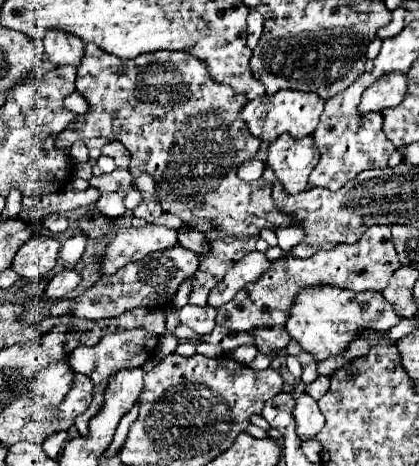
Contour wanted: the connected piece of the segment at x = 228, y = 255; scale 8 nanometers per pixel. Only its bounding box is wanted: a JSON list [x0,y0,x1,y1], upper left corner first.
[57,43,293,307]

